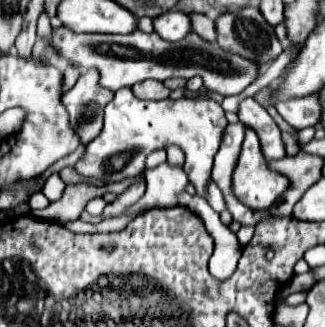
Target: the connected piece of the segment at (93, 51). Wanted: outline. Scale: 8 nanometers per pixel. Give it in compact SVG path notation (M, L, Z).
M69 28L53 30L55 50L71 64L89 70L97 68L101 74L101 86L117 92L123 86L133 86L147 78L165 82L169 78L193 78L201 76L207 90L215 90L223 96L239 94L245 90L261 72L261 66L249 62L239 54L231 54L217 44L207 44L195 32L179 42L167 42L157 34L145 34L135 30L135 34L75 34Z

